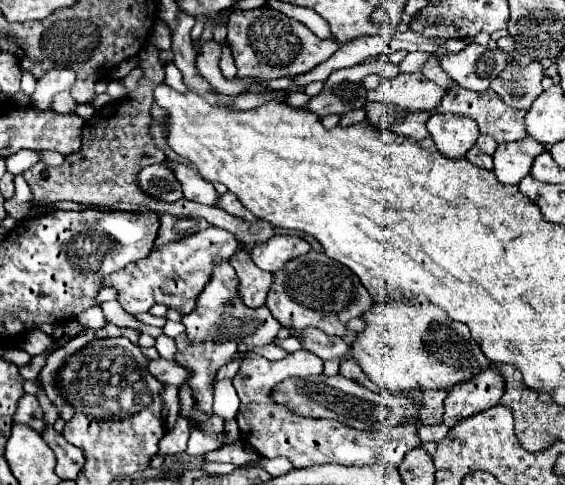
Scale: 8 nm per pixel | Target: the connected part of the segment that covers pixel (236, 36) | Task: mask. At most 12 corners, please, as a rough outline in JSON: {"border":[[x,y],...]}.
{"border":[[271,8],[233,12],[237,78],[313,70],[339,50]]}

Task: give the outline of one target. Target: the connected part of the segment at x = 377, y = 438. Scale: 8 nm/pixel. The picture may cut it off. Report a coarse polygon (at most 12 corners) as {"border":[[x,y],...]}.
{"border":[[297,350],[249,352],[233,386],[241,440],[297,468],[401,464],[415,424],[383,432],[303,418],[273,400],[285,378],[323,372]]}

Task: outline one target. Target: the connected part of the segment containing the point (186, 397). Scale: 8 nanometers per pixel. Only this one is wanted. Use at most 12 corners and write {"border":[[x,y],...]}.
{"border":[[237,344],[177,350],[191,372],[179,386],[181,416],[201,426],[211,418],[213,380]]}

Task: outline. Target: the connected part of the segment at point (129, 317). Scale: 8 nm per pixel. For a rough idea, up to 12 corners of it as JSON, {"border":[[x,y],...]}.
{"border":[[117,300],[101,304],[107,322],[129,326],[153,338],[161,336],[161,328],[143,324],[127,314]]}

